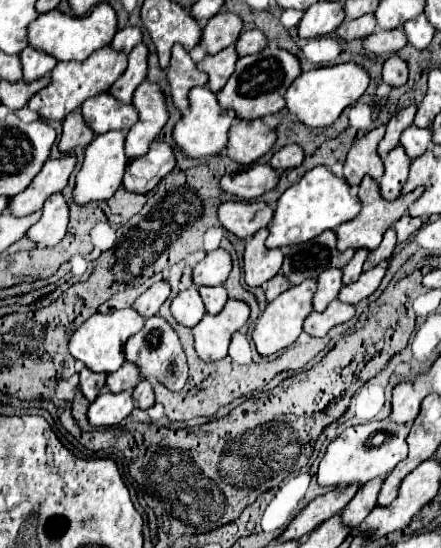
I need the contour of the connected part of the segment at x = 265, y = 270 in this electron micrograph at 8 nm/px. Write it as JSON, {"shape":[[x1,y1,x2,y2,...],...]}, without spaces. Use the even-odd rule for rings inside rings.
{"shape":[[268,228,258,230,252,238,246,240,244,252,244,282,254,288,268,282,282,268,284,252,282,248,266,248]]}

